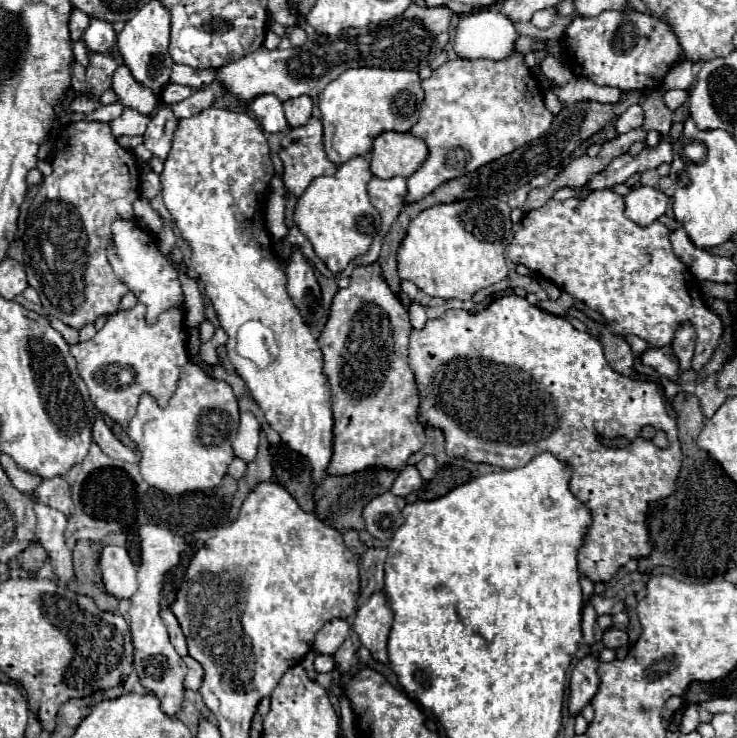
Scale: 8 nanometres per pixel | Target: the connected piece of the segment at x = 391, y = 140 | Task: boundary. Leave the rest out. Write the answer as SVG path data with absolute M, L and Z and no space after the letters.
M386 131L380 133L378 137L374 137L374 145L372 145L372 159L370 159L370 171L380 177L380 179L390 179L390 177L410 177L426 159L428 155L428 147L422 139L410 135L410 133L394 133L394 131Z

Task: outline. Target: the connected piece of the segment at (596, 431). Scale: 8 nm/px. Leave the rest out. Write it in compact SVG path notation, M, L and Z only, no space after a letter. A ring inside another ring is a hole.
M502 295L480 313L448 309L442 317L428 319L424 329L412 329L408 359L416 375L420 397L418 421L424 427L442 429L446 437L444 449L450 457L516 469L524 467L538 453L548 451L570 465L570 491L586 505L586 509L590 509L592 515L586 541L578 549L580 573L588 573L594 583L610 581L628 559L642 559L650 553L646 529L648 505L674 493L674 481L682 461L676 421L666 413L662 393L656 383L650 383L652 389L642 389L646 381L634 381L616 373L604 359L600 341L574 329L564 317L550 315L518 295ZM644 425L666 431L670 447L660 449L652 441L642 439L640 429ZM620 437L628 441L624 449L610 449L604 443L598 445L600 439Z

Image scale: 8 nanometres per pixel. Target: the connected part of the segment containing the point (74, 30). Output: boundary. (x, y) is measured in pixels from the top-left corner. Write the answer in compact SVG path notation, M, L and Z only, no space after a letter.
M78 9L72 11L72 17L70 17L70 35L72 35L72 41L80 41L86 27L90 23L90 17Z

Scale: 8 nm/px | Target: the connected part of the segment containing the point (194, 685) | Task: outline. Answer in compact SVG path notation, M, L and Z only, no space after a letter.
M190 655L184 657L184 663L186 663L186 667L188 667L188 673L186 673L186 679L184 679L184 687L196 691L196 689L200 687L202 679L204 679L204 669L202 669L202 665L200 665L196 659L192 659Z

